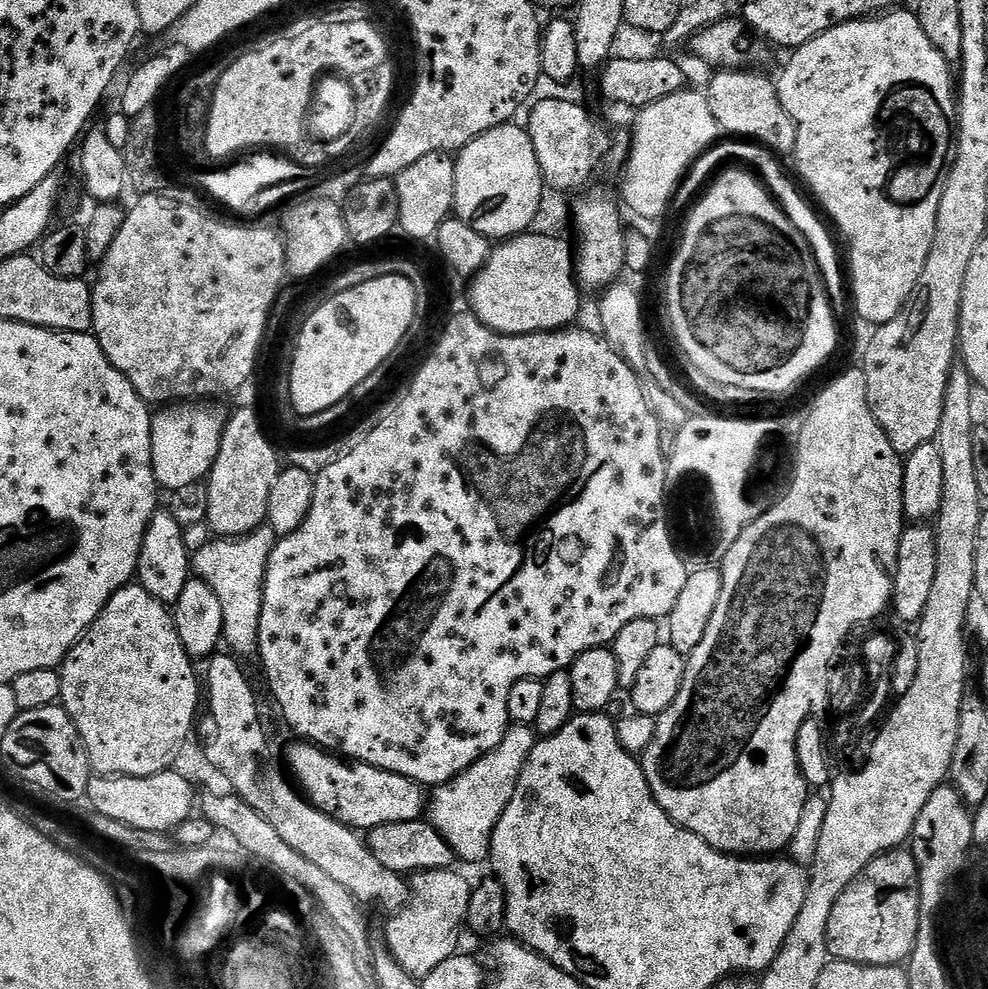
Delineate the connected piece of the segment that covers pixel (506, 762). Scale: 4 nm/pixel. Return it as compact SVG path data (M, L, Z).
M512 724L508 733L478 762L474 762L460 776L455 776L453 780L448 780L445 784L439 785L436 792L430 796L430 822L434 827L448 839L448 844L452 848L453 857L457 861L465 860L468 864L480 864L489 859L492 847L492 835L510 802L514 798L514 790L518 786L518 778L530 758L530 750L534 750L538 736L529 725Z

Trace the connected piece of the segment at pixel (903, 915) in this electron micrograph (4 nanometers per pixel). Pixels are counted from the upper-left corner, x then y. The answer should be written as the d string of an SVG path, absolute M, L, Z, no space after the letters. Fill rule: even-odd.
M911 851L883 852L864 867L834 902L828 923L829 957L871 968L903 965L914 950L919 918L918 866Z

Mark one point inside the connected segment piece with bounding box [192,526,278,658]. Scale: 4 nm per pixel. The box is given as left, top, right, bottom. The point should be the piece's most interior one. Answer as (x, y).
(234, 567)

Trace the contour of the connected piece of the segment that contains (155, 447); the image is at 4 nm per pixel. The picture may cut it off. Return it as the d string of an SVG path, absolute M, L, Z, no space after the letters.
M188 400L174 402L161 407L154 415L151 426L151 462L157 485L168 492L175 492L192 483L203 481L220 452L224 430L227 424L227 411L223 411L216 402L206 400Z

